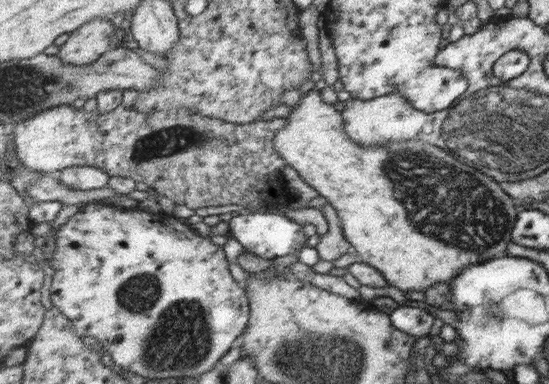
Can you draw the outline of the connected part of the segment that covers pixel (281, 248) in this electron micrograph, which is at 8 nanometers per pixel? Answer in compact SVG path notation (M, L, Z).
M254 212L246 215L239 214L229 221L230 233L244 248L246 252L259 255L272 260L275 257L284 257L297 253L297 259L307 266L316 265L321 257L316 247L306 246L306 235L300 223L288 219L282 212Z

